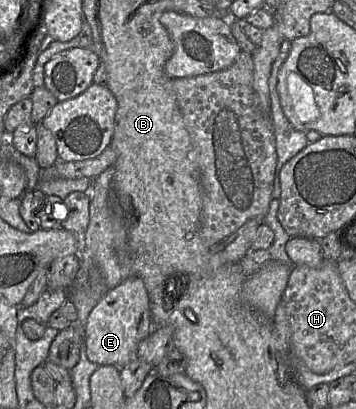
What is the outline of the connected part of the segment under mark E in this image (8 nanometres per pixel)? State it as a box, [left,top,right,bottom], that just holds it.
[85,277,153,369]

